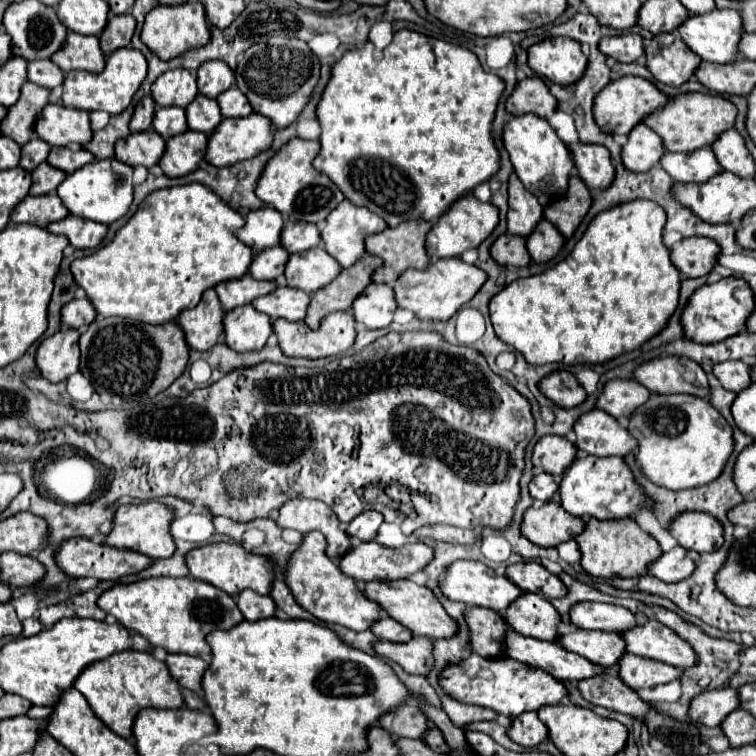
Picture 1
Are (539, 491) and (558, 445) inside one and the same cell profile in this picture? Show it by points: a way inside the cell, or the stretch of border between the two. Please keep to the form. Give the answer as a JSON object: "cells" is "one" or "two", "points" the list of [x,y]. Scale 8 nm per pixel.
{"cells":"two","points":[[536,471],[543,470],[544,472],[547,472],[548,474],[554,476],[554,478],[557,481],[559,481]]}

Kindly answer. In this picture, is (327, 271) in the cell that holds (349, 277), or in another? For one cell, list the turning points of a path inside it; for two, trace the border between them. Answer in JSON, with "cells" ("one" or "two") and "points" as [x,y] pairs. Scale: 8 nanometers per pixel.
{"cells":"two","points":[[311,297],[318,290],[333,282],[343,269]]}

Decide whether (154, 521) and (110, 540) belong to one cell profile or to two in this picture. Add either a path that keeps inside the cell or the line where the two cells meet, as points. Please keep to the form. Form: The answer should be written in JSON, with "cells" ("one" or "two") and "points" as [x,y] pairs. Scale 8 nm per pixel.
{"cells":"one","points":[[134,536]]}

